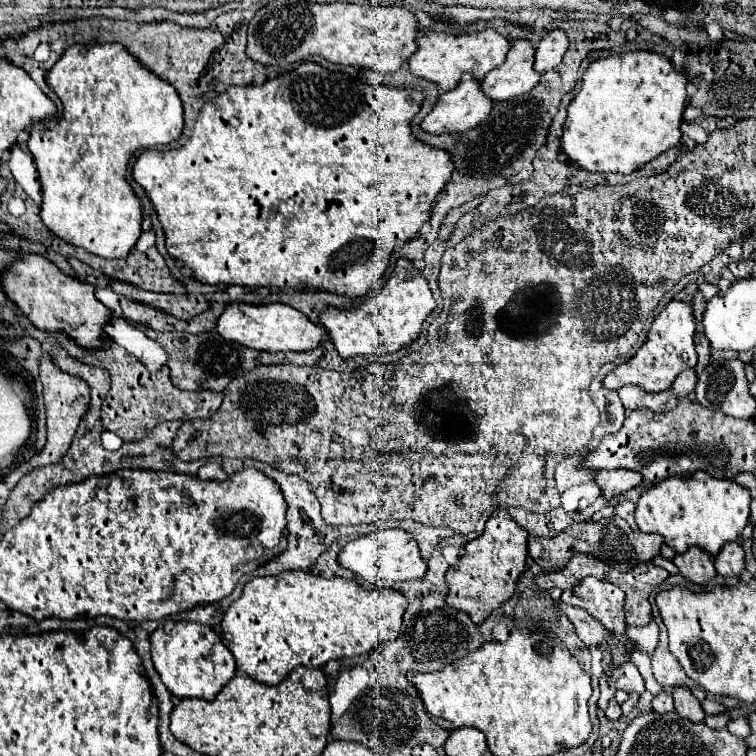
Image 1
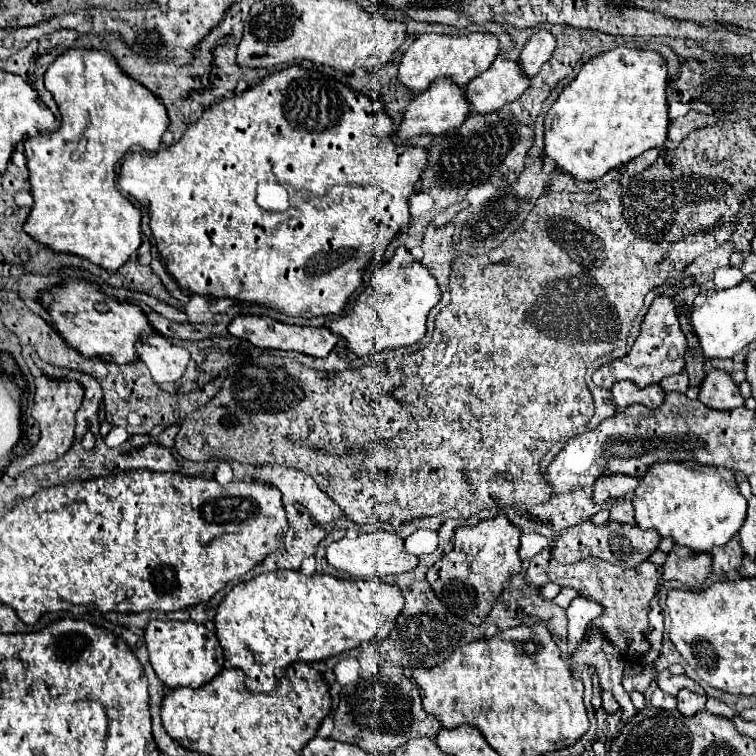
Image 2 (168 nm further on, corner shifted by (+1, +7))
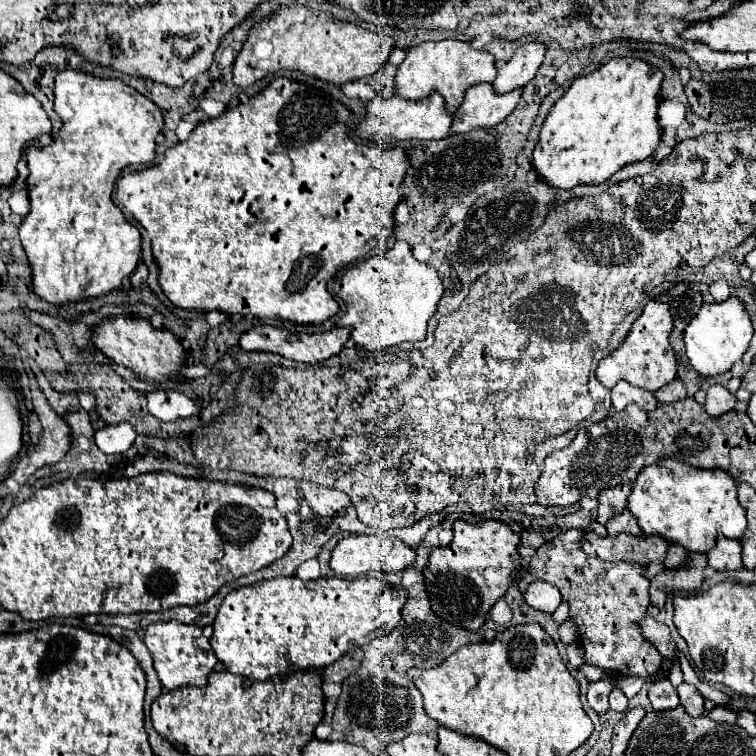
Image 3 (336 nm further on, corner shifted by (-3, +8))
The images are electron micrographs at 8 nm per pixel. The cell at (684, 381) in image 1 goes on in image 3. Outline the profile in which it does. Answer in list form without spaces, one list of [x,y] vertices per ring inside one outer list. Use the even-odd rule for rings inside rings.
[[[674,379],[674,381],[670,381],[668,385],[664,385],[662,389],[658,389],[658,391],[654,393],[654,397],[656,397],[656,401],[658,401],[660,405],[680,401],[680,399],[684,399],[684,397],[686,397],[684,383],[682,383],[680,379]]]

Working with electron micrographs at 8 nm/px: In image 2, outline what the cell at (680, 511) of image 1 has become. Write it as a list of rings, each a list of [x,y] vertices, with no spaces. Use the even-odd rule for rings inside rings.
[[[662,462],[650,466],[634,490],[632,504],[640,528],[652,528],[660,536],[670,536],[676,544],[698,552],[726,546],[746,518],[746,498],[740,494],[732,470],[698,462]]]

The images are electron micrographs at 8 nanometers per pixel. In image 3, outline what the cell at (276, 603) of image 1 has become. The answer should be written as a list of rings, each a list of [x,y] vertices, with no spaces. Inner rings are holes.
[[[276,577],[250,587],[238,587],[224,597],[212,625],[214,635],[210,637],[210,645],[218,661],[224,663],[226,671],[254,677],[258,681],[268,681],[274,675],[326,667],[346,655],[352,645],[362,647],[390,633],[400,623],[400,609],[404,607],[404,603],[406,591],[374,577],[320,577],[316,581],[302,581],[298,577]]]

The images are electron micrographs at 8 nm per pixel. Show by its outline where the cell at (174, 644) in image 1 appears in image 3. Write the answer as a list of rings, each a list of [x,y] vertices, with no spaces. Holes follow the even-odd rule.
[[[174,621],[152,623],[146,629],[144,643],[146,643],[148,651],[152,653],[154,669],[158,673],[160,683],[166,689],[178,689],[178,687],[186,687],[186,685],[206,687],[206,677],[218,663],[218,659],[214,657],[214,653],[210,649],[208,637],[204,637],[202,629],[196,625],[184,625],[184,623],[174,623]]]

